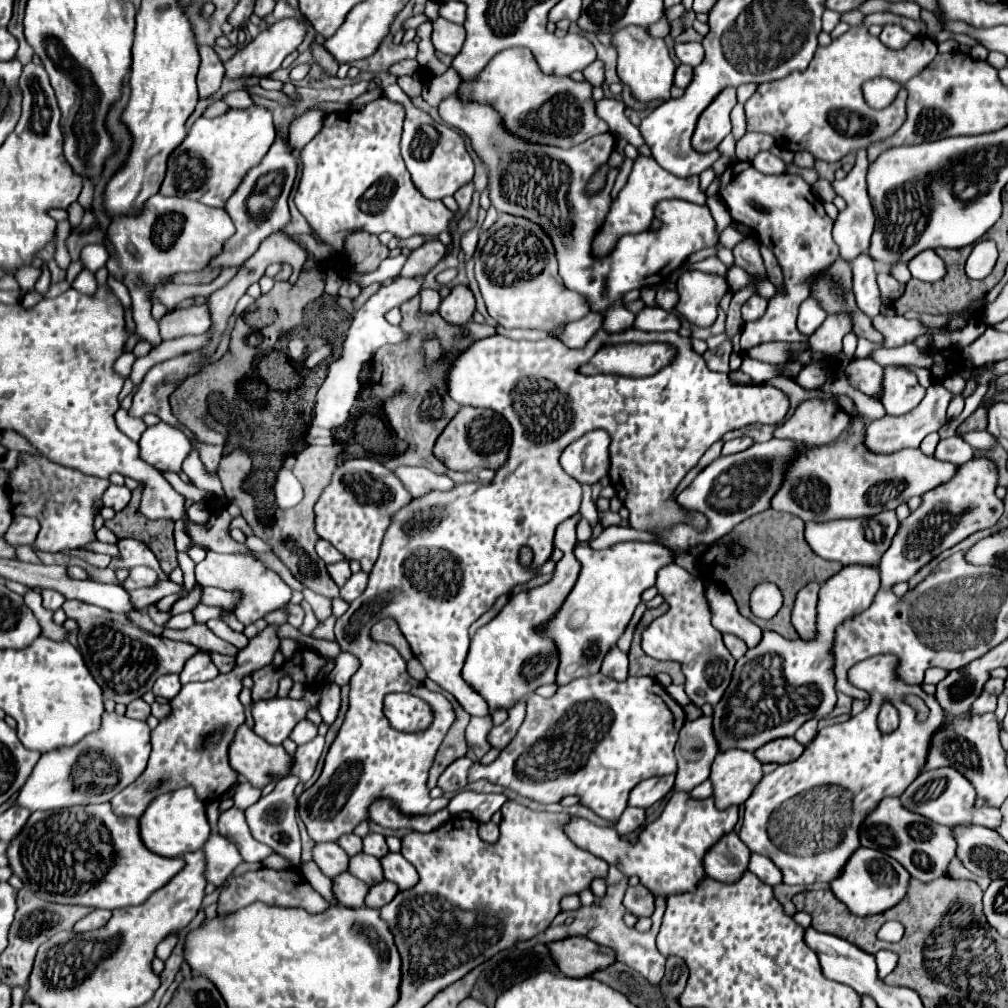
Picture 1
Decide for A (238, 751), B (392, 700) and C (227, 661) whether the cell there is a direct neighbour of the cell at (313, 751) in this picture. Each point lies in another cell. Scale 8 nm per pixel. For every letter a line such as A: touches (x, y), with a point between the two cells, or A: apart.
A: touches (288, 765)
B: apart
C: apart

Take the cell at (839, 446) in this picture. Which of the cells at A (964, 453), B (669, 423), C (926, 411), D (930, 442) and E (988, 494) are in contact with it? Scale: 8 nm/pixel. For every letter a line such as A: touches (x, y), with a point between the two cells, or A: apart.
A: touches (944, 460)
B: touches (831, 440)
C: touches (881, 452)
D: touches (925, 453)
E: touches (943, 482)

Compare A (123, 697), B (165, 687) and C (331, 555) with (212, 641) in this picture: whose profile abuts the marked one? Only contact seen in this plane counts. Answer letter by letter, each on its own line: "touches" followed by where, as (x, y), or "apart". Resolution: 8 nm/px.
A: touches (180, 641)
B: apart
C: apart

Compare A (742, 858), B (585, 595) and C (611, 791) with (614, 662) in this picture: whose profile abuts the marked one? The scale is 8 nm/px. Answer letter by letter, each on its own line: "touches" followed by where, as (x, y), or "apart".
A: apart
B: touches (605, 655)
C: touches (612, 677)

